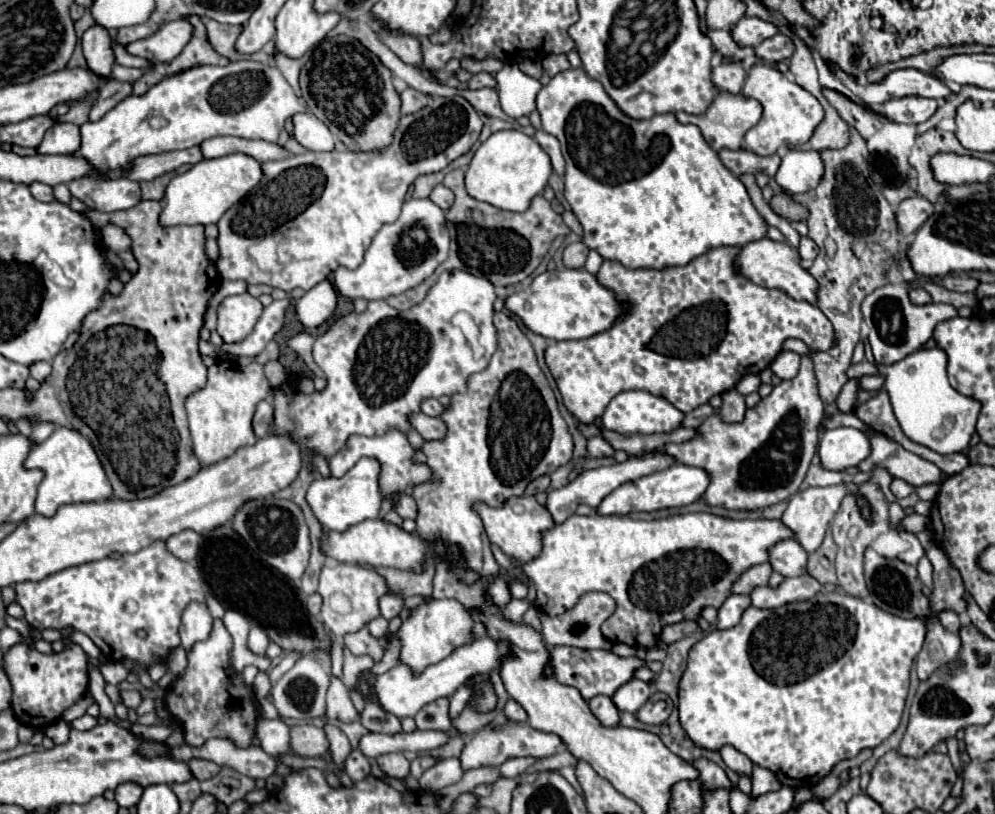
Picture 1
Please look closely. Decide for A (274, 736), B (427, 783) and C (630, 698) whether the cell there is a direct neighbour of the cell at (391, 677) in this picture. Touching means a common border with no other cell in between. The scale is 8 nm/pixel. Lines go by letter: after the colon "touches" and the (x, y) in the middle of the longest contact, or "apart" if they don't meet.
A: apart
B: apart
C: apart

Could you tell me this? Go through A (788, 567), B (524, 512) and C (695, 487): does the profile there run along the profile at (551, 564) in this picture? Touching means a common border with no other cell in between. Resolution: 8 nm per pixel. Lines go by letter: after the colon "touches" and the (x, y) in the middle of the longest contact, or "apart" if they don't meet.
A: touches (774, 544)
B: touches (541, 546)
C: touches (610, 515)

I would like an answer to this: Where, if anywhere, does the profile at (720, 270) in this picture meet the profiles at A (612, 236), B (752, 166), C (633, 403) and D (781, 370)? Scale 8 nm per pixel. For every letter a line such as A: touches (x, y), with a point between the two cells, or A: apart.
A: touches (671, 265)
B: apart
C: touches (646, 391)
D: touches (774, 358)

